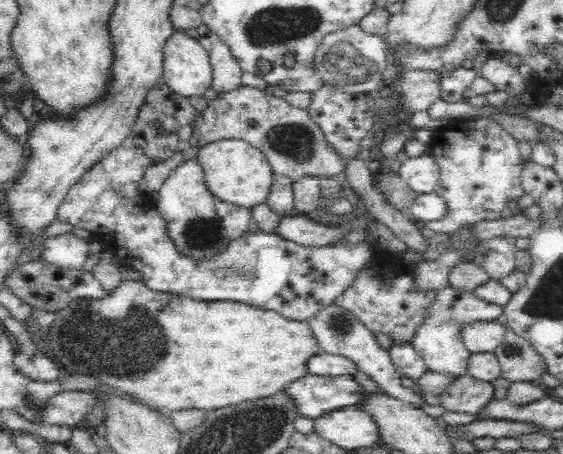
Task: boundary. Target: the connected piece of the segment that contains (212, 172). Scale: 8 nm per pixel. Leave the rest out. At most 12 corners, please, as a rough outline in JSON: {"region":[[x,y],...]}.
{"region":[[224,138],[198,147],[206,188],[247,209],[273,170],[260,149]]}

